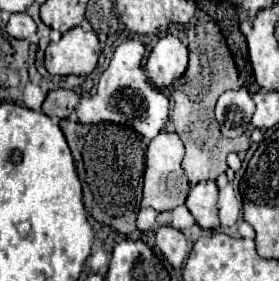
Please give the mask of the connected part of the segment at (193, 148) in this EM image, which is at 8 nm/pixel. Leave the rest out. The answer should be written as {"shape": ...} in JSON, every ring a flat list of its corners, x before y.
{"shape":[[209,21,205,25,197,25,189,29,189,67,185,75,175,81,173,91,173,107,171,107,171,121,175,125,175,133,181,137,185,145,185,159,183,159,183,171,189,177,191,185,197,185,199,181,217,179,221,173,225,173,227,167,227,155,247,151,251,145,251,139,247,135,241,135,237,139,227,139,221,135,219,125,215,123,213,107,221,93,227,89,239,89,239,75,231,57,231,51,215,25,215,21]]}

